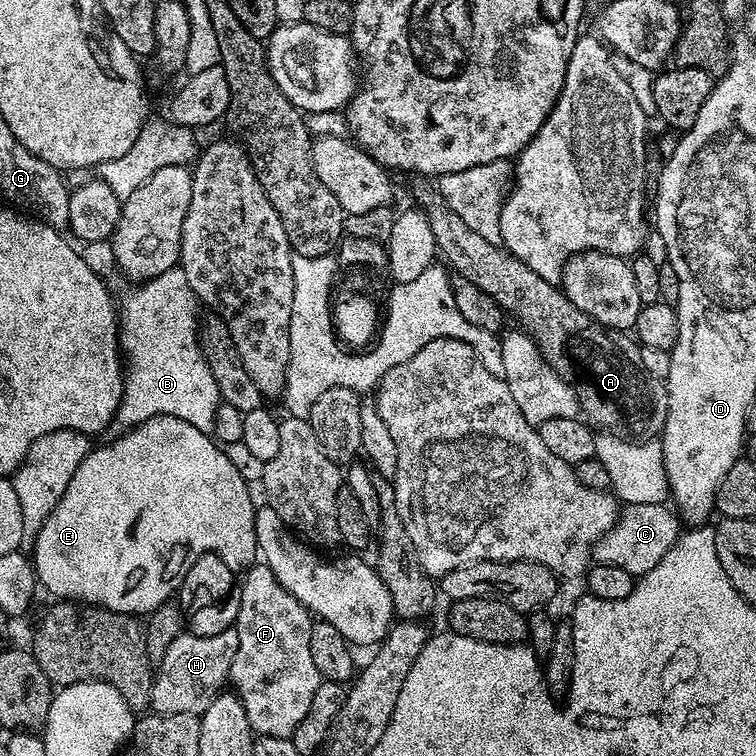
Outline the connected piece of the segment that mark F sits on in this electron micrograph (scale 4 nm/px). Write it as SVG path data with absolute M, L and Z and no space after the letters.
M256 562L251 565L243 573L242 579L239 581L240 586L240 605L238 606L238 618L234 625L238 634L238 654L234 654L234 662L230 666L231 691L235 692L236 697L242 702L242 706L246 710L246 718L250 722L253 733L257 737L273 736L274 738L290 738L294 734L294 730L298 726L298 722L302 722L302 718L306 718L306 710L310 710L310 702L314 698L314 690L318 690L322 677L318 674L318 666L314 666L314 661L310 655L310 630L312 629L314 620L307 608L301 606L298 598L294 598L286 589L278 582L278 578L274 578L274 574L263 562Z

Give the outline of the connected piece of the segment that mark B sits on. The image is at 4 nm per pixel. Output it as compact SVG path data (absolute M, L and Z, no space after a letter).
M177 266L166 270L166 274L158 274L158 278L137 283L135 288L136 292L130 293L128 301L125 304L121 303L118 308L120 350L126 361L124 393L116 417L108 423L108 427L102 433L103 439L116 440L155 416L182 418L182 422L190 422L190 426L198 426L198 430L211 433L215 426L216 411L222 401L218 382L214 382L214 374L210 374L204 361L202 324L198 316L196 320L198 301L186 282L183 268Z

